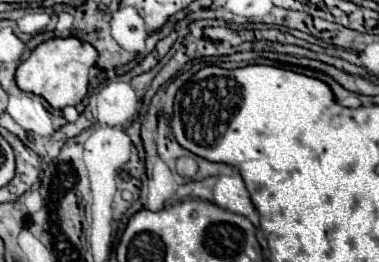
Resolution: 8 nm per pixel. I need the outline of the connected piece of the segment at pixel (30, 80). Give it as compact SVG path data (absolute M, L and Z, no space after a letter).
M54 37L40 43L28 59L24 59L16 69L16 83L22 91L44 97L54 109L66 105L78 105L88 93L88 71L96 63L98 51L76 37Z

